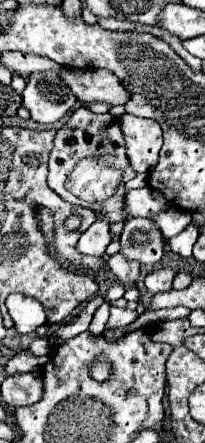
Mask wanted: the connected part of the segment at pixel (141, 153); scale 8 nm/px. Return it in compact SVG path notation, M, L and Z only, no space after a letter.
M121 115L119 125L125 135L127 159L131 169L135 173L147 173L155 165L163 143L159 123L133 115Z

